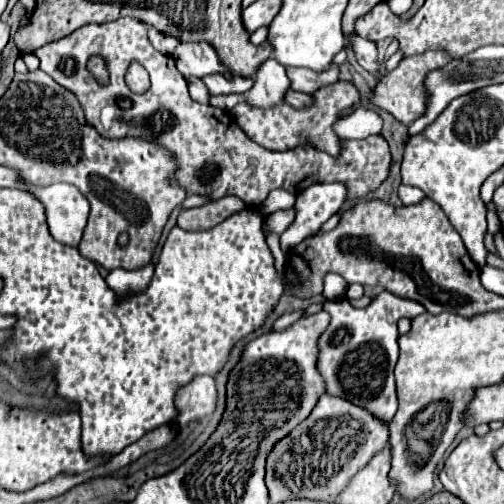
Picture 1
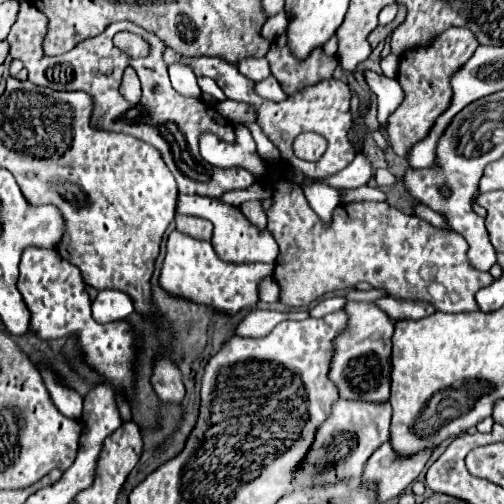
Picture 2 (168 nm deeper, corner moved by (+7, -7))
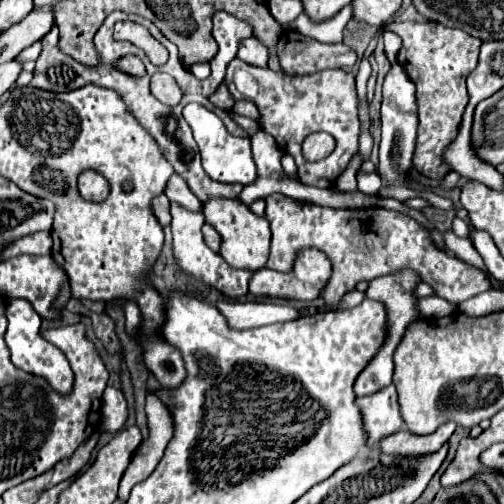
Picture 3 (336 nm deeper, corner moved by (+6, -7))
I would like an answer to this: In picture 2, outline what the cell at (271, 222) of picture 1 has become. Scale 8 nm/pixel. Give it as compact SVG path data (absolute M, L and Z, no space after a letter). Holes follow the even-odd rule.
M278 178L278 182L274 180L272 182L272 206L268 208L268 230L272 232L274 240L278 242L280 246L280 254L276 258L276 268L274 268L274 278L278 280L280 288L282 288L282 294L280 294L280 300L282 304L286 306L292 306L292 308L298 308L298 306L310 306L314 304L318 298L322 298L326 292L334 292L334 290L344 290L344 288L354 288L358 282L370 282L374 288L384 288L386 292L390 292L390 296L394 298L404 298L404 300L426 300L426 302L432 302L436 306L436 310L440 312L474 312L476 310L476 300L474 300L474 294L480 290L480 280L494 280L488 272L480 272L476 268L470 266L470 260L466 256L468 252L468 244L466 240L454 232L454 230L440 230L440 228L432 228L432 224L428 224L426 220L418 218L418 216L410 216L410 214L404 214L400 212L398 208L390 206L388 202L348 202L348 204L340 204L334 208L332 212L332 224L330 226L324 226L324 222L318 218L318 214L308 206L304 194L302 194L302 188L294 182L290 182L288 178Z

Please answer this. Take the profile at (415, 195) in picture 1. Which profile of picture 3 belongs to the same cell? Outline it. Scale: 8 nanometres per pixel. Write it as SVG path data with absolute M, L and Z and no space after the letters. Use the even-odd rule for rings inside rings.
M445 230L445 232L441 232L441 236L443 236L445 246L447 246L449 252L453 252L453 254L459 256L461 260L465 260L465 262L469 262L469 264L473 264L473 266L485 270L483 260L481 260L481 256L477 254L477 250L473 248L473 244L471 244L469 238L457 236L453 230Z

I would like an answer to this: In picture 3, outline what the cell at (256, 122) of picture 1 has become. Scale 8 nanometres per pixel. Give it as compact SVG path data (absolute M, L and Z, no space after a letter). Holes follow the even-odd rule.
M239 58L231 60L229 66L227 66L227 76L225 76L225 84L229 88L229 92L233 94L233 98L237 98L237 88L233 86L233 72L241 68L241 70L247 70L249 74L253 74L259 82L259 94L255 98L255 104L261 112L261 126L267 134L271 134L277 142L277 146L281 150L285 150L287 154L291 154L295 158L295 164L299 168L299 178L303 184L309 184L309 186L315 186L315 188L331 188L335 186L335 180L337 176L345 170L347 162L351 160L351 156L357 152L357 140L359 140L359 118L357 118L357 90L355 90L355 76L351 72L345 72L345 70L323 70L323 72L315 72L315 74L309 74L309 76L287 76L283 72L271 72L269 68L257 68L257 66L249 66L245 62L241 62ZM311 132L329 132L335 140L337 140L337 146L335 150L319 160L319 162L307 162L303 160L301 156L301 142L305 140L307 134Z

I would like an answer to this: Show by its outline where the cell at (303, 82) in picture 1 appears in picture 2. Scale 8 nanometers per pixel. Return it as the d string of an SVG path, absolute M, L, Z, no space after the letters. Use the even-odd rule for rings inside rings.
M284 34L274 38L266 58L270 62L272 74L278 78L286 94L294 94L306 86L316 84L318 80L332 78L332 72L338 66L336 56L326 56L322 48L312 50L312 54L304 60L296 58L290 52L288 40Z

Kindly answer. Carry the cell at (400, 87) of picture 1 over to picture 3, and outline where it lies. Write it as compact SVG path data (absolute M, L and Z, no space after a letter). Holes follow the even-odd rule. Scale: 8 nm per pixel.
M391 22L385 26L385 30L393 30L401 36L403 46L399 50L397 62L405 68L417 90L419 126L413 166L427 178L443 178L449 172L449 166L441 162L441 152L457 134L461 114L469 100L465 78L477 66L481 40L469 36L459 28L447 28L437 22Z

